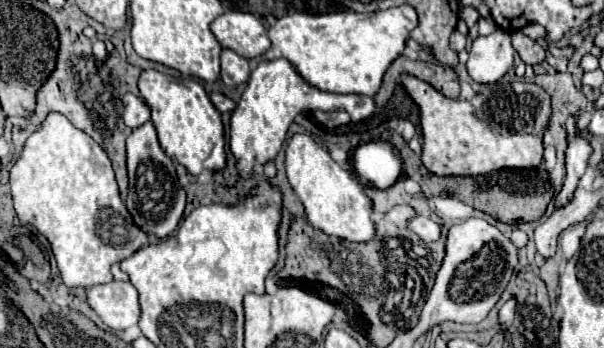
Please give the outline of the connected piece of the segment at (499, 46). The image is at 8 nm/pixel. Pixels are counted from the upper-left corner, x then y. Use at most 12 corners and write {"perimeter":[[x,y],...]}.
{"perimeter":[[478,35],[466,69],[478,83],[494,83],[514,63],[510,35]]}

